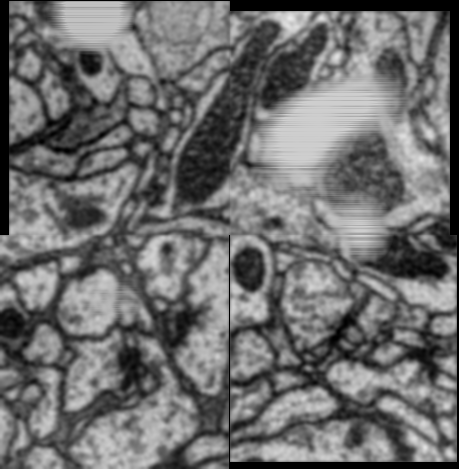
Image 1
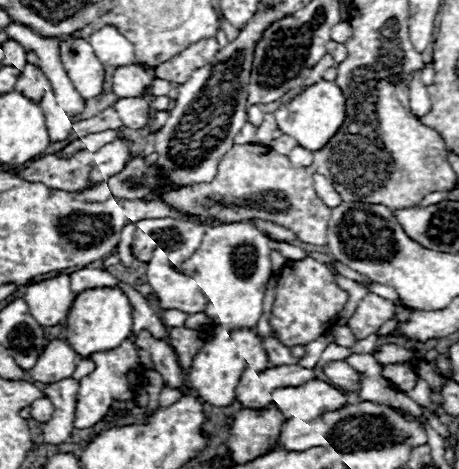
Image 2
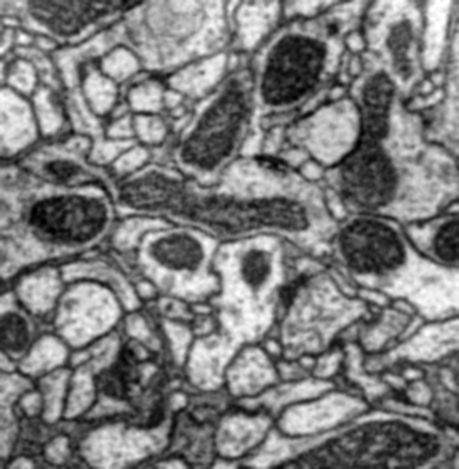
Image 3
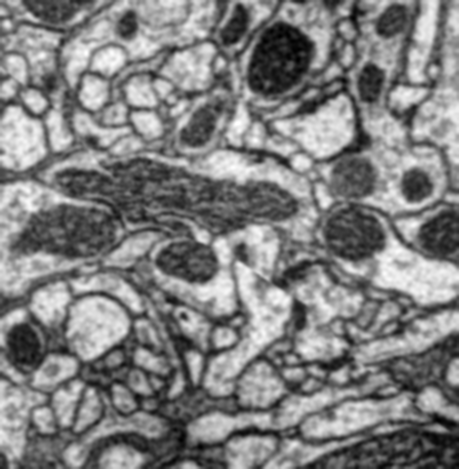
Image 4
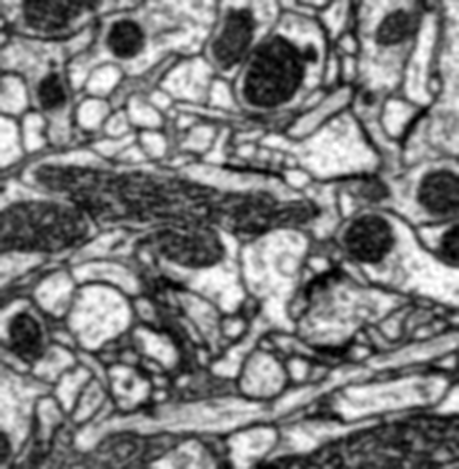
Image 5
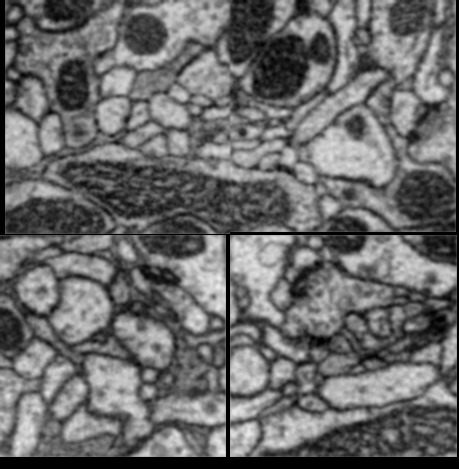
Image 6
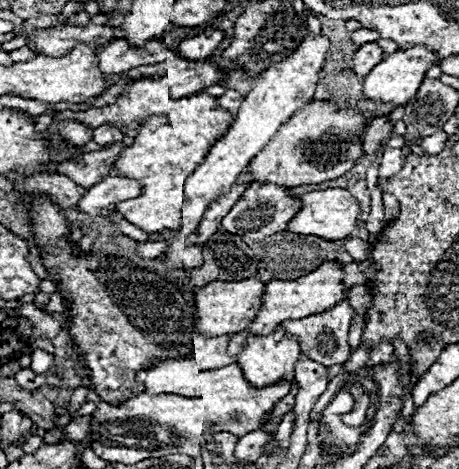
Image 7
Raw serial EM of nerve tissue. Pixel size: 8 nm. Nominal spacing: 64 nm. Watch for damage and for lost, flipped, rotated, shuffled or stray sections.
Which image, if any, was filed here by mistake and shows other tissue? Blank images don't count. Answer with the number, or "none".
7

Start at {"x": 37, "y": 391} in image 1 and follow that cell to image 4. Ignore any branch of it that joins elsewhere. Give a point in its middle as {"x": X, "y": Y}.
{"x": 44, "y": 422}

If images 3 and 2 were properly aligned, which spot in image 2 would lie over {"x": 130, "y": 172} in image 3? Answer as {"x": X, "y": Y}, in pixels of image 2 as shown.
{"x": 120, "y": 160}

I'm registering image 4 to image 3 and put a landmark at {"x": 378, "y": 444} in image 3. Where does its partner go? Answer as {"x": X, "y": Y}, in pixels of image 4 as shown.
{"x": 389, "y": 454}

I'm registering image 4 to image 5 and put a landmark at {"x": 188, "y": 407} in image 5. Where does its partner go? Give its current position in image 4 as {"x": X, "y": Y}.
{"x": 185, "y": 421}

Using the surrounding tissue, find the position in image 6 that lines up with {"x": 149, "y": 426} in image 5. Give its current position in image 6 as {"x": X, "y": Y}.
{"x": 131, "y": 418}

